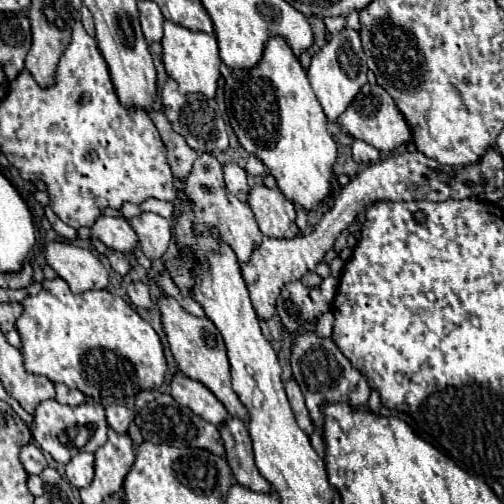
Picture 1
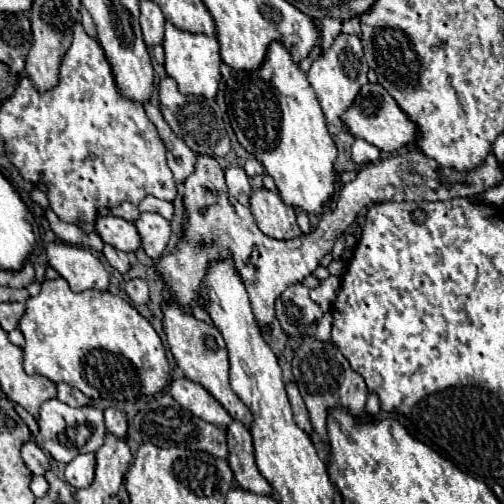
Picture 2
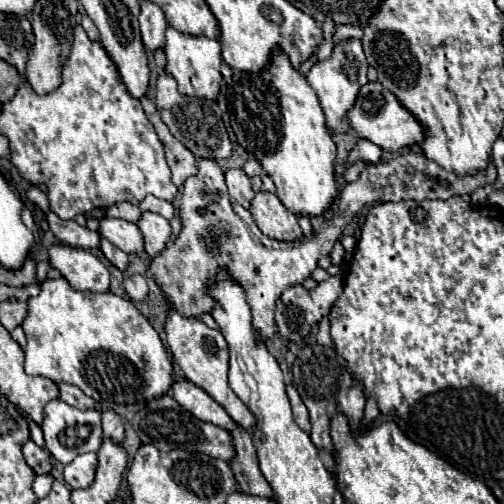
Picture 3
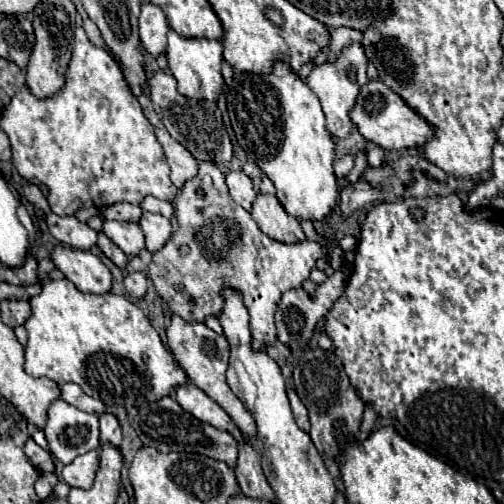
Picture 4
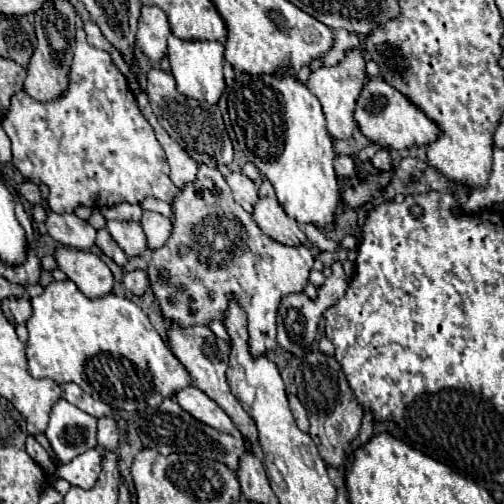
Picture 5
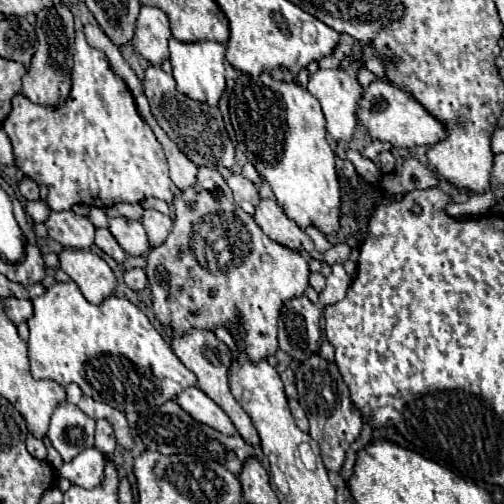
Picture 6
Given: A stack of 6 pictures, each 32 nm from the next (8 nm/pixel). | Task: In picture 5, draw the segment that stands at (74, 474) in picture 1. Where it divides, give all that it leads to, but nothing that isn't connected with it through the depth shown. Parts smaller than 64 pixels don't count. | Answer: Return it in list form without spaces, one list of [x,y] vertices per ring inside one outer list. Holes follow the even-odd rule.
[[[92,448],[76,456],[72,462],[62,464],[56,470],[56,476],[68,480],[72,486],[92,488],[100,476],[100,470],[102,470],[102,452]]]

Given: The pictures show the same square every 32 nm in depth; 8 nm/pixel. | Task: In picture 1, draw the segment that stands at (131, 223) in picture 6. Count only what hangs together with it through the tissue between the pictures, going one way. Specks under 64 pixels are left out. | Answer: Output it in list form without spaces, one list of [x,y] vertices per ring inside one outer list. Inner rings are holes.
[[[100,216],[92,226],[92,238],[98,238],[108,248],[120,252],[132,252],[138,248],[138,236],[124,218]]]

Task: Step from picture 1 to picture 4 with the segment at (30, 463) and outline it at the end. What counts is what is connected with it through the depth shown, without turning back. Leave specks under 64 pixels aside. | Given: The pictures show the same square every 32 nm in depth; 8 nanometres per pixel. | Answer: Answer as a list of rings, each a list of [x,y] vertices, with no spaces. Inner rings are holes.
[[[32,438],[26,442],[24,452],[26,452],[26,456],[30,458],[30,462],[32,462],[42,474],[54,472],[54,460],[52,460],[52,454],[50,454],[48,450],[40,448]]]

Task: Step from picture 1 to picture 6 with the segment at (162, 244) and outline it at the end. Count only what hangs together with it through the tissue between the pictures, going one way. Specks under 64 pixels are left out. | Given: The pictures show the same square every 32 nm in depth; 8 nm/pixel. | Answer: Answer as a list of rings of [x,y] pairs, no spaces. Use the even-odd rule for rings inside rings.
[[[144,210],[142,216],[142,224],[146,228],[150,246],[158,246],[164,242],[164,238],[168,236],[168,232],[172,230],[172,218],[158,212],[158,210]]]

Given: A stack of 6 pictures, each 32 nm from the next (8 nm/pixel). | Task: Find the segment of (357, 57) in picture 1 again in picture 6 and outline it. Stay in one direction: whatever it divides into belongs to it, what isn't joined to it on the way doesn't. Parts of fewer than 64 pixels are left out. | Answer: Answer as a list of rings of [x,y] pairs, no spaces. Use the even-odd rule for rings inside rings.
[[[352,64],[348,70],[340,70],[340,68],[334,68],[334,70],[318,70],[310,76],[308,80],[308,86],[306,90],[320,102],[322,106],[322,112],[326,116],[326,130],[328,130],[328,136],[336,142],[344,140],[344,142],[350,142],[352,140],[352,134],[356,130],[356,110],[358,110],[358,100],[362,96],[362,90],[360,90],[360,84],[356,82],[356,72],[358,72],[360,64]]]

